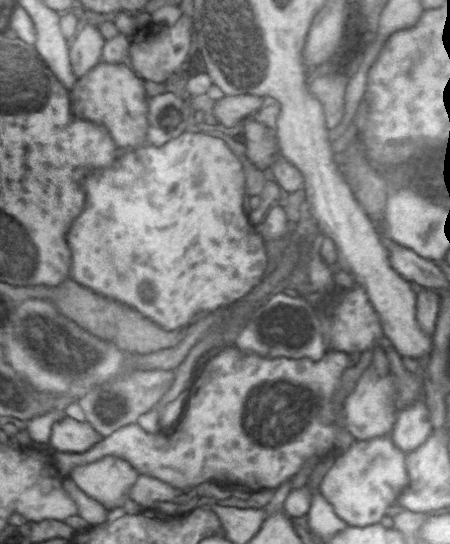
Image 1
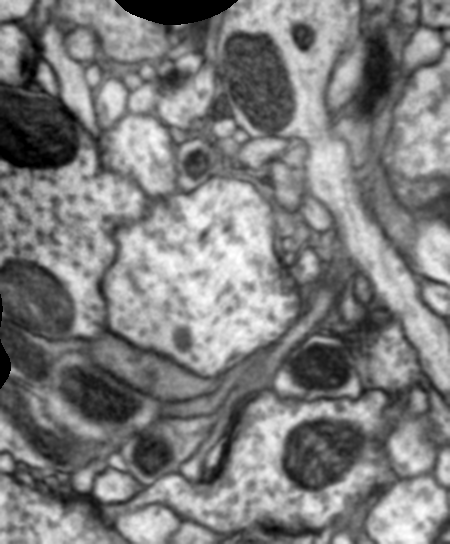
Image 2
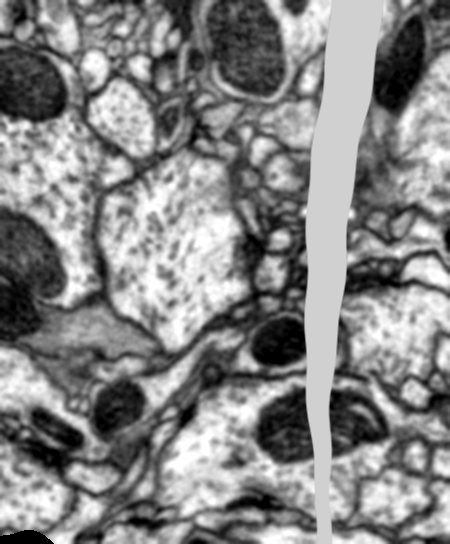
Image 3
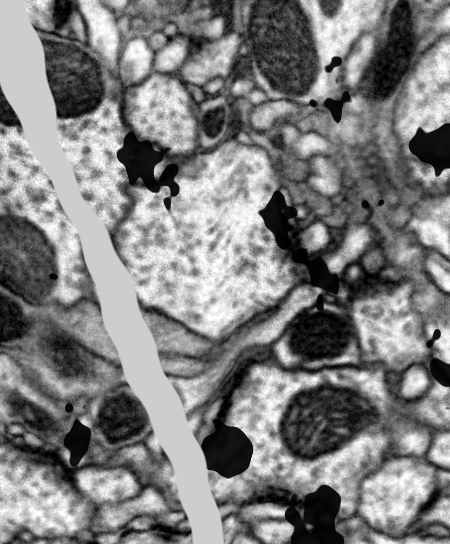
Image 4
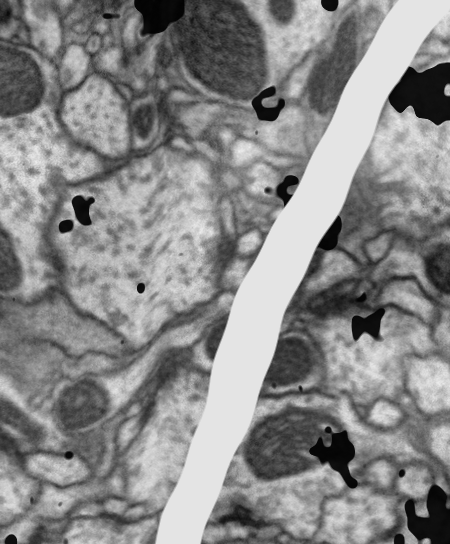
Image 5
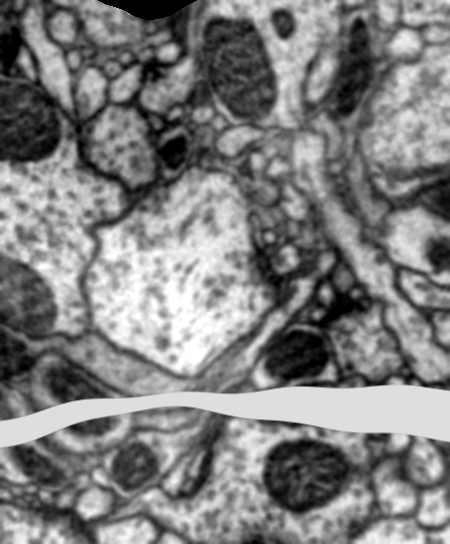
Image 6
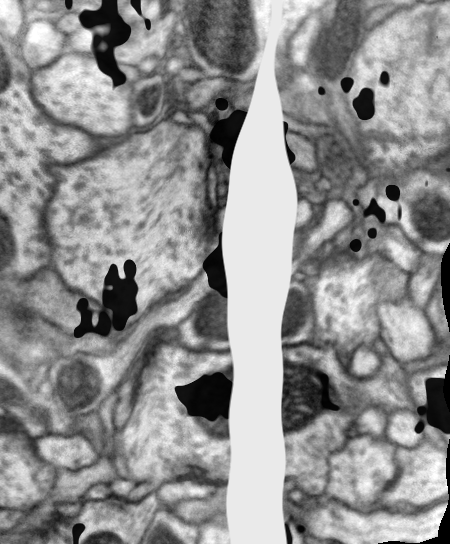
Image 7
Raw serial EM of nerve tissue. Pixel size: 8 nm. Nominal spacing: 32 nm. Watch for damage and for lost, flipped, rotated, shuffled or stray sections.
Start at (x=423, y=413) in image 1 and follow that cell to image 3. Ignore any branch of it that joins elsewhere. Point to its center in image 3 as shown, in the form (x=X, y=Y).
(x=448, y=462)

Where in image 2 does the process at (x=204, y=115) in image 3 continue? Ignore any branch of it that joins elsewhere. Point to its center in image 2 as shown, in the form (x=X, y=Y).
(x=255, y=154)

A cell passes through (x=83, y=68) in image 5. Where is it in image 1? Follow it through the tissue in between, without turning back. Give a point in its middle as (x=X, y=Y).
(x=86, y=49)

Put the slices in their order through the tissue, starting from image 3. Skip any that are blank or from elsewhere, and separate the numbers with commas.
3, 5, 7, 4, 6, 2, 1

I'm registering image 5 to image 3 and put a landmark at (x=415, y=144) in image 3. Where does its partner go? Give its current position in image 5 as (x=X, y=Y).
(x=388, y=167)

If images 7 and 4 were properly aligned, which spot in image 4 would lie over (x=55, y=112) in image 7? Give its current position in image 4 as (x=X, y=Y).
(x=141, y=132)

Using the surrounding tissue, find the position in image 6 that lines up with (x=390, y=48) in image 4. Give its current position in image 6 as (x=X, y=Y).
(x=349, y=69)

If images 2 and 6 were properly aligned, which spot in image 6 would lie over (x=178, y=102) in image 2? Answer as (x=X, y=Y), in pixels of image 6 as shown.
(x=158, y=89)

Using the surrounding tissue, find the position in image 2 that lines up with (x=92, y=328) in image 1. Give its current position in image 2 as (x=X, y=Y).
(x=130, y=377)

